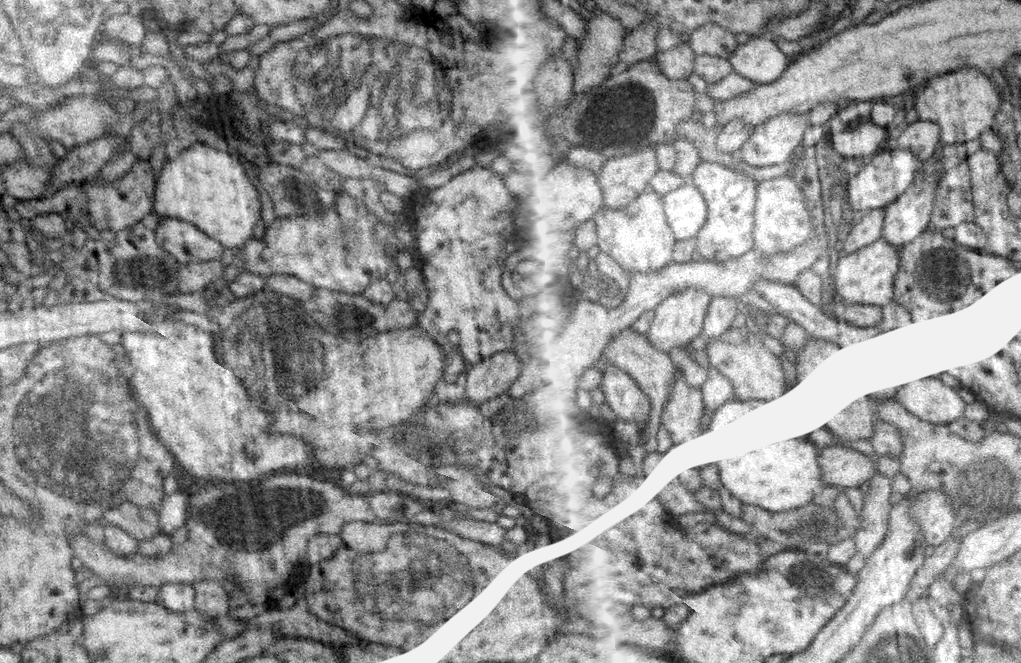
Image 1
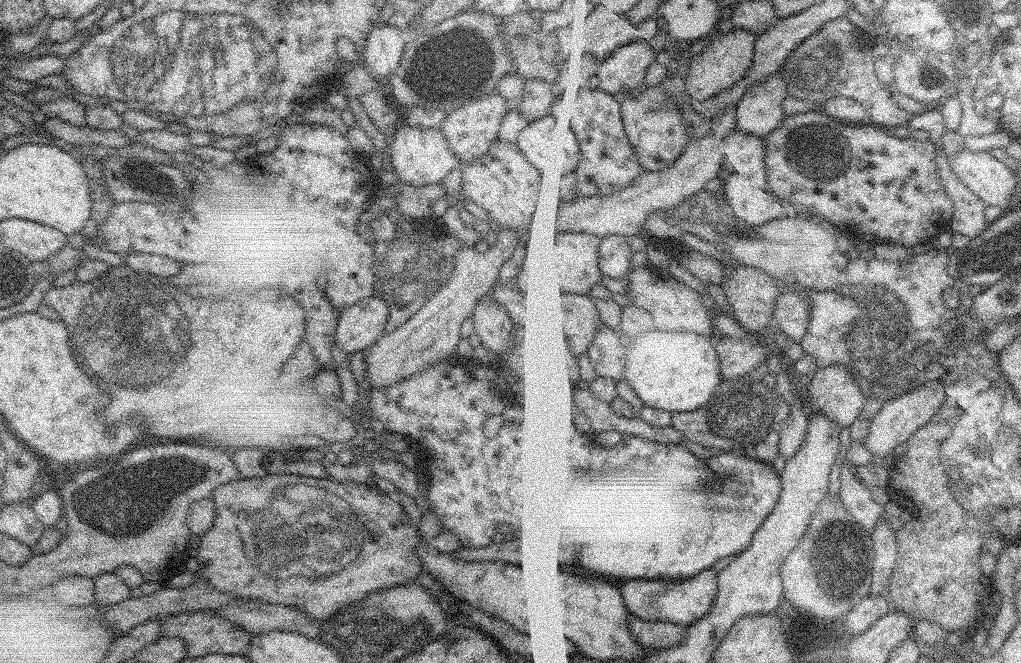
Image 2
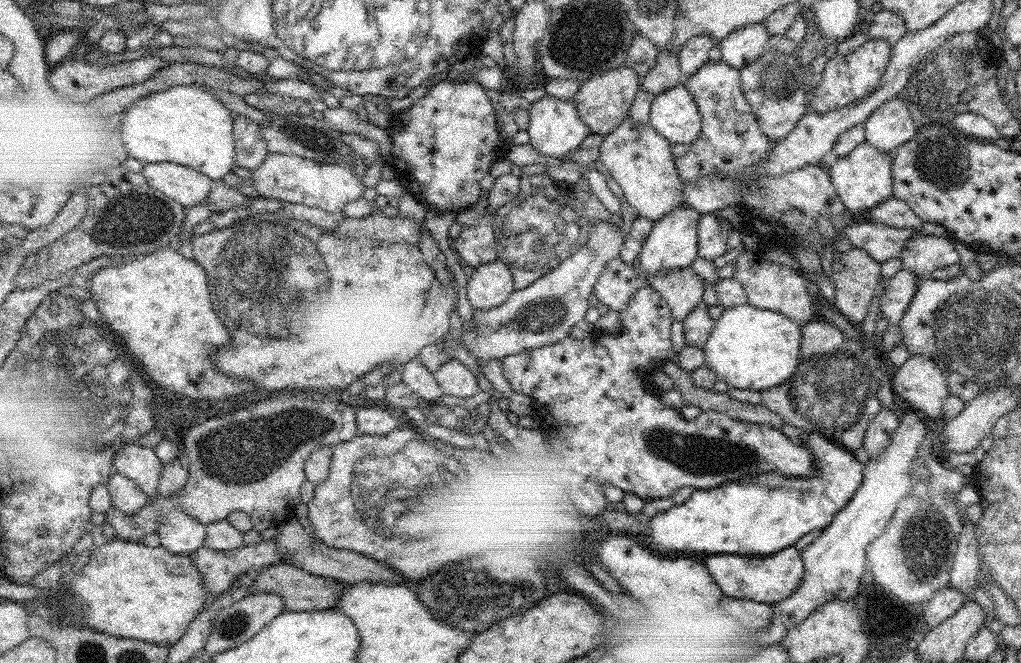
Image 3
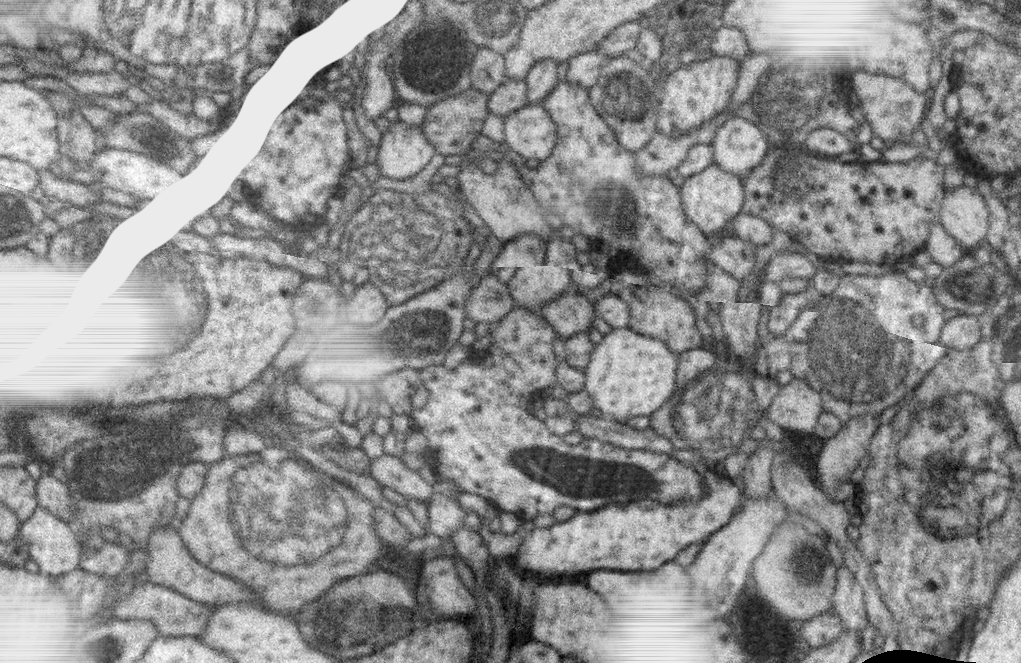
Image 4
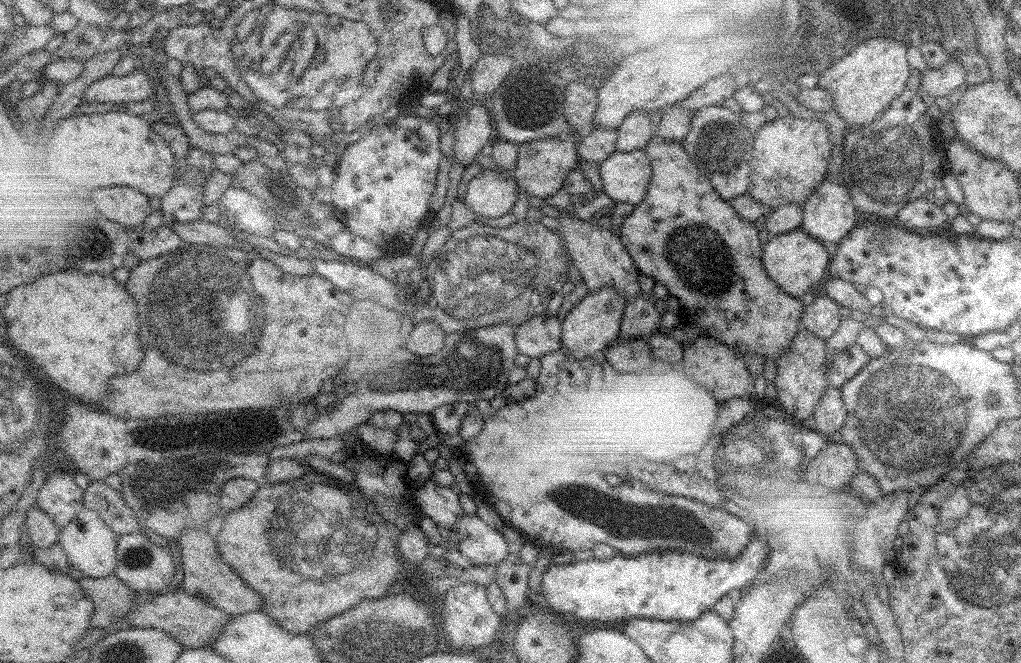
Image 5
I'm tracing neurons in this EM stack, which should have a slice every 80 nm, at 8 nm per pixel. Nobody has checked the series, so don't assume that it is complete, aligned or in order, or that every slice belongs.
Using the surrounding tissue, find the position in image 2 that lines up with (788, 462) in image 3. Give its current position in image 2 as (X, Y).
(706, 485)

